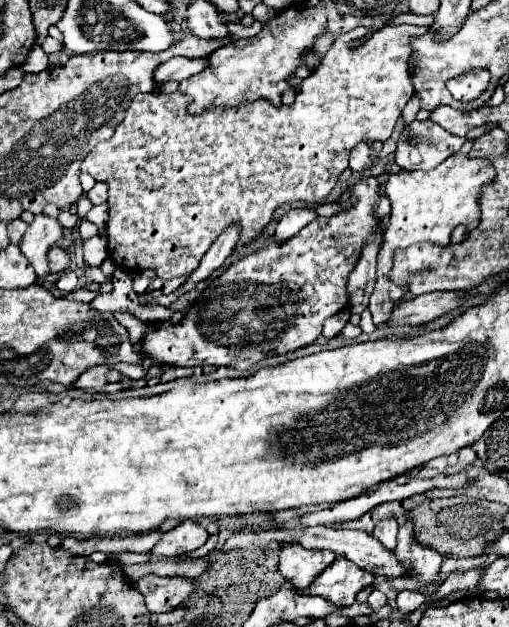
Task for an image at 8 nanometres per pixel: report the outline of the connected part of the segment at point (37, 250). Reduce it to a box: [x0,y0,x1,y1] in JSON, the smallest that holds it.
[19,213,65,279]

